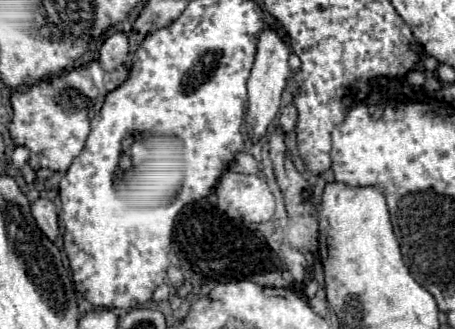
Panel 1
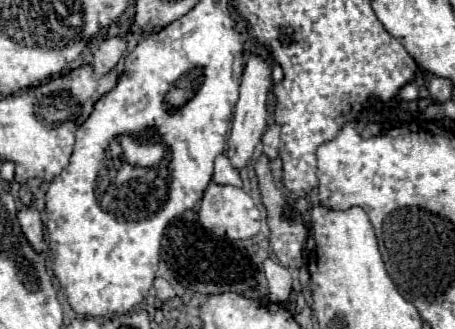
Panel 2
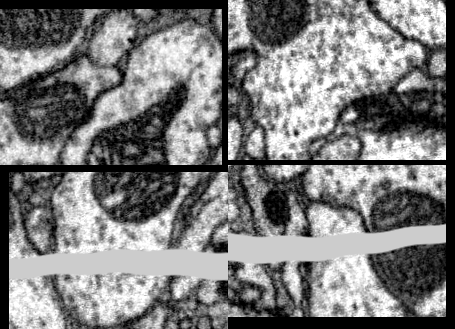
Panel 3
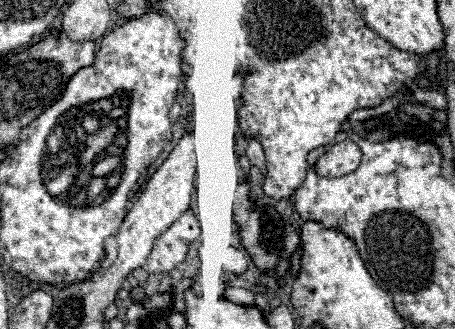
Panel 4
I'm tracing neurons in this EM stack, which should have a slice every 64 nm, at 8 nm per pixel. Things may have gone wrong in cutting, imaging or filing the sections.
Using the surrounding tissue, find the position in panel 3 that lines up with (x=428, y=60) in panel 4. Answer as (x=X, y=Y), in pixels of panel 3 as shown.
(x=439, y=47)

